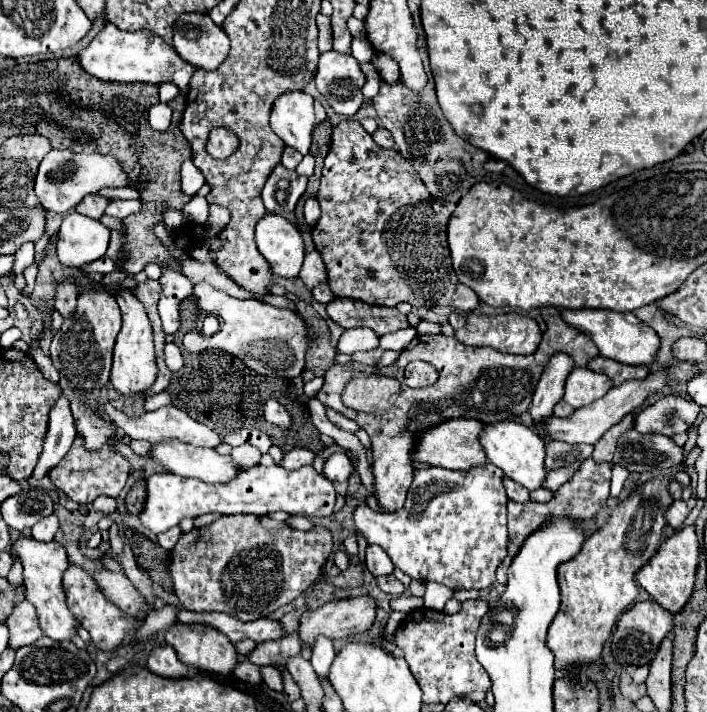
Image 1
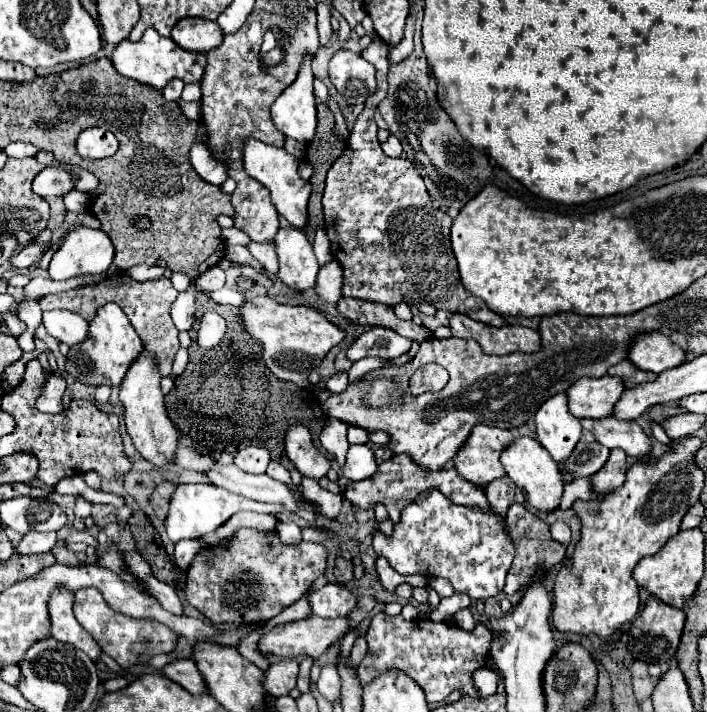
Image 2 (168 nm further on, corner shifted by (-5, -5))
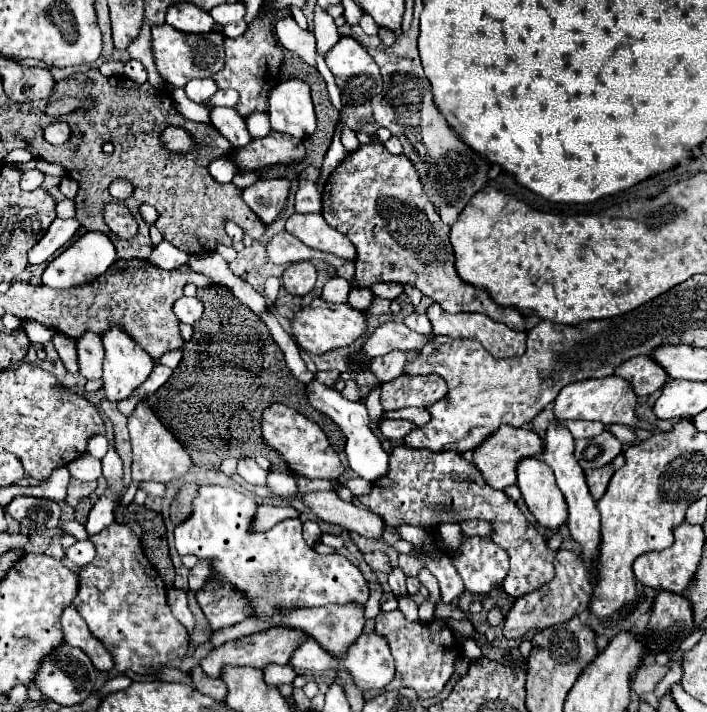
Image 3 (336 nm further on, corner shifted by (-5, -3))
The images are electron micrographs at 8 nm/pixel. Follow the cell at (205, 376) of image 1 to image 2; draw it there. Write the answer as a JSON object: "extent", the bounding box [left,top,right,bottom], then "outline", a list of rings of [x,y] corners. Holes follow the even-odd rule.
{"extent":[165,294,333,470],"outline":[[[203,294],[197,298],[197,322],[189,330],[193,340],[189,346],[189,364],[185,372],[175,378],[173,390],[165,396],[165,408],[171,422],[179,430],[191,434],[205,448],[235,454],[245,446],[265,446],[271,452],[271,460],[283,464],[287,470],[291,470],[293,464],[285,454],[285,430],[291,424],[303,424],[313,434],[313,444],[327,458],[333,458],[333,454],[329,454],[319,442],[319,432],[327,420],[319,398],[307,388],[299,388],[271,376],[271,372],[261,364],[261,348],[249,340],[249,334],[245,336],[237,318],[239,316],[233,306],[217,304]],[[207,310],[213,310],[227,320],[227,334],[211,350],[203,350],[197,344],[199,320]]]}

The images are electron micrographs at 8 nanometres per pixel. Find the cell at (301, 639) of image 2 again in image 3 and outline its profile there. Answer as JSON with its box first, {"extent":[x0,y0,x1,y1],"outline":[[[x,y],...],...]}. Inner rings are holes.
{"extent":[201,628,303,678],"outline":[[[269,628],[263,630],[261,634],[251,634],[247,638],[239,638],[235,642],[225,642],[223,646],[213,648],[203,660],[201,668],[207,672],[211,678],[221,678],[221,670],[225,664],[229,666],[253,666],[263,670],[267,664],[287,664],[293,650],[303,642],[303,634],[297,630],[287,630],[287,628]]]}

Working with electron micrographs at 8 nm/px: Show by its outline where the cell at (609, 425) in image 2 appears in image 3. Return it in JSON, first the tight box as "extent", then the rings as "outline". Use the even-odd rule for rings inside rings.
{"extent":[607,424,635,442],"outline":[[[615,424],[615,426],[607,426],[607,430],[609,430],[609,432],[613,432],[613,434],[615,434],[619,440],[623,440],[623,442],[633,442],[633,440],[635,440],[633,432],[631,432],[629,428],[621,426],[621,424]]]}

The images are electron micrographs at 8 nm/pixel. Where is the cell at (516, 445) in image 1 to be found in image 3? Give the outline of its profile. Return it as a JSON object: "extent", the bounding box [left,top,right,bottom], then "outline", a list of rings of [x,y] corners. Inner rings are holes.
{"extent":[517,458,567,532],"outline":[[[525,458],[517,466],[517,486],[539,526],[557,532],[567,522],[567,502],[555,486],[553,470],[539,458]]]}

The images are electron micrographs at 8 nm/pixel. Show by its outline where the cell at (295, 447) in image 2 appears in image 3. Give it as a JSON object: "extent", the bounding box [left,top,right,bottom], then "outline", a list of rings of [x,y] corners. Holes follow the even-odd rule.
{"extent":[261,402,345,480],"outline":[[[279,402],[267,406],[261,414],[261,434],[263,434],[263,442],[285,458],[289,472],[295,476],[303,476],[303,478],[311,478],[311,480],[313,478],[333,478],[335,480],[345,470],[339,454],[329,444],[325,432],[319,428],[319,424],[315,424],[313,420],[309,420],[295,408],[289,408]]]}

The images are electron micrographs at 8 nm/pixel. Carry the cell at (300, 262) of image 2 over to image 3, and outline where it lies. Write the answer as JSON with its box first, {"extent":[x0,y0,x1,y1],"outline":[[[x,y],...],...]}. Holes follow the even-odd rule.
{"extent":[283,262,317,296],"outline":[[[311,262],[291,264],[283,274],[283,286],[291,296],[305,296],[315,288],[317,270]]]}

